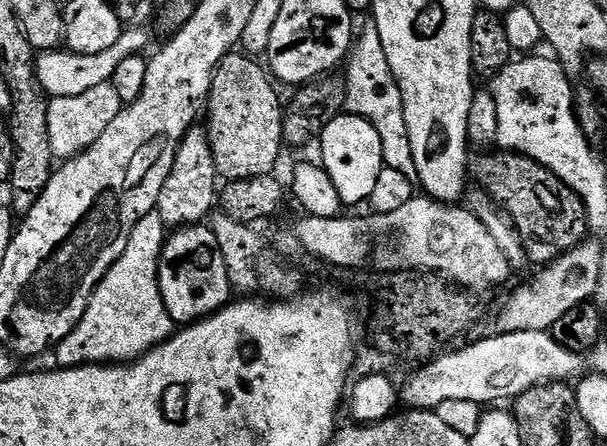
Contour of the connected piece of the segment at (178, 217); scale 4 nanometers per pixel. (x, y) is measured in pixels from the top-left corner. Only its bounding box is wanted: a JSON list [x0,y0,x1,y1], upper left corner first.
[155,128,218,228]

